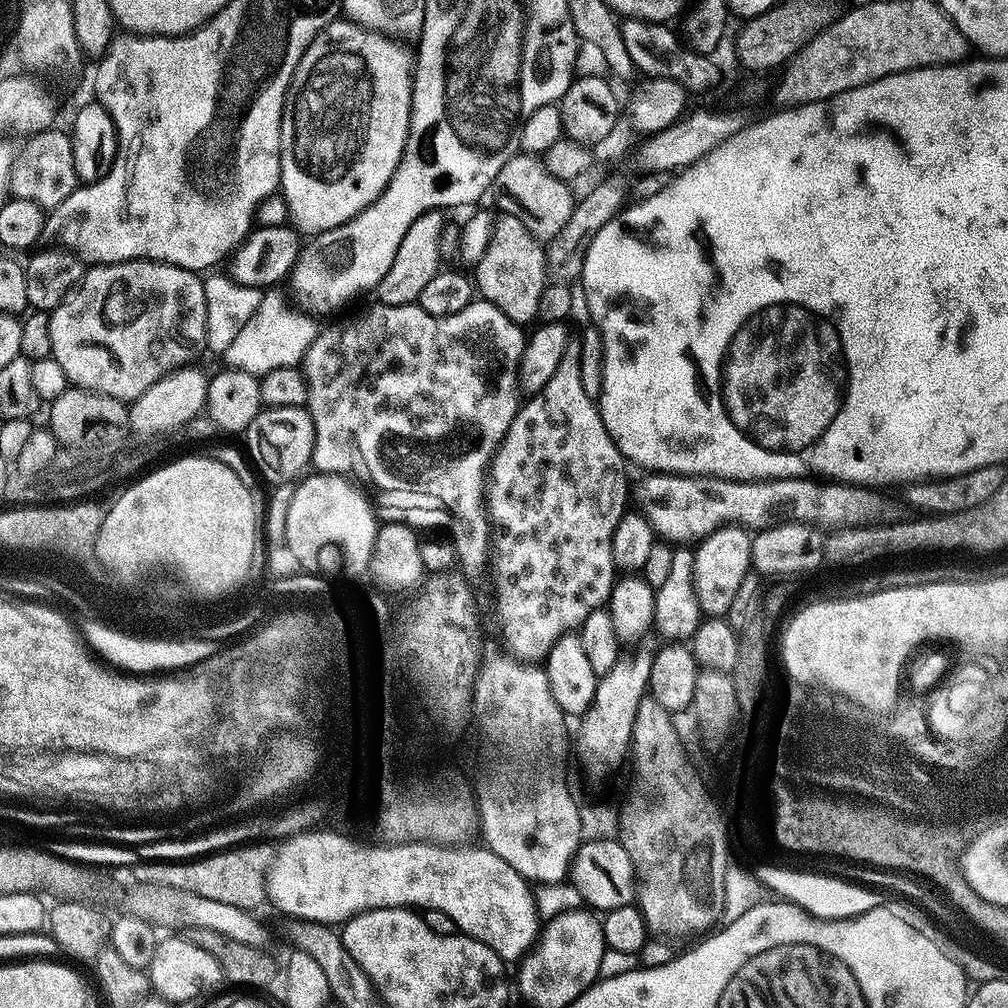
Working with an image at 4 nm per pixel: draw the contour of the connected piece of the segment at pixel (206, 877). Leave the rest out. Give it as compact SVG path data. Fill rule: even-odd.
M247 842L195 859L136 862L131 865L130 872L136 884L157 884L174 890L186 890L202 898L214 898L214 902L226 902L226 906L256 910L266 900L264 886L273 851L271 843Z

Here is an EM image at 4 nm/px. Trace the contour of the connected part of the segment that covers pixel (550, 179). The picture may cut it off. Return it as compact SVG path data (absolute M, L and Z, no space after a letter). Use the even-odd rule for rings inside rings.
M517 154L498 170L498 178L494 178L490 192L496 195L496 204L503 215L518 218L536 240L547 242L555 238L566 222L570 222L574 195L568 188L571 187L565 181L554 178L554 174L546 170L543 159L532 154Z

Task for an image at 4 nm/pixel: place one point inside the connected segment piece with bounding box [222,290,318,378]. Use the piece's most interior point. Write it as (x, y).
(274, 336)

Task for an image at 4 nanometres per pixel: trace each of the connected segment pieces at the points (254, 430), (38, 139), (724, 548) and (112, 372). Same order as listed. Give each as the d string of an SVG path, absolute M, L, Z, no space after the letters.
M307 407L264 408L254 418L254 422L250 422L246 439L248 439L246 452L255 471L263 479L265 476L272 486L295 481L305 471L303 468L307 469L311 465L312 451L316 445L314 422Z
M59 127L47 128L45 132L34 132L20 149L15 149L12 166L8 170L8 191L15 199L38 202L38 206L51 210L78 187L74 170L74 150L72 137L67 131L59 132Z
M729 526L719 528L705 540L695 545L694 551L694 598L698 600L701 613L708 618L727 617L730 602L742 586L742 578L750 575L752 568L752 536L749 529Z
M127 260L117 264L97 264L89 267L84 277L76 283L66 294L66 298L56 308L53 308L48 321L50 322L50 346L52 347L52 359L62 366L69 385L77 388L85 388L87 392L106 394L115 400L131 402L146 394L154 382L158 382L163 376L167 376L177 369L189 367L199 358L200 352L205 351L206 342L206 294L204 293L204 281L199 275L185 268L179 268L173 264L163 264L157 260Z

